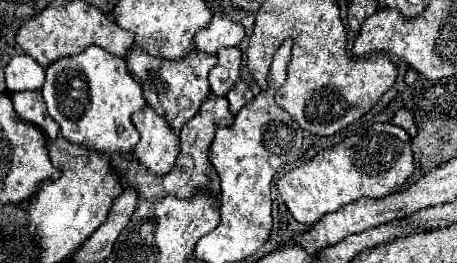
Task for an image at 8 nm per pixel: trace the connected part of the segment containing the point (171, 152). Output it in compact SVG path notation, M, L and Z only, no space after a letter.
M149 106L133 114L131 120L141 134L141 140L135 146L135 158L155 176L165 176L169 170L173 170L177 160L179 152L177 134Z

